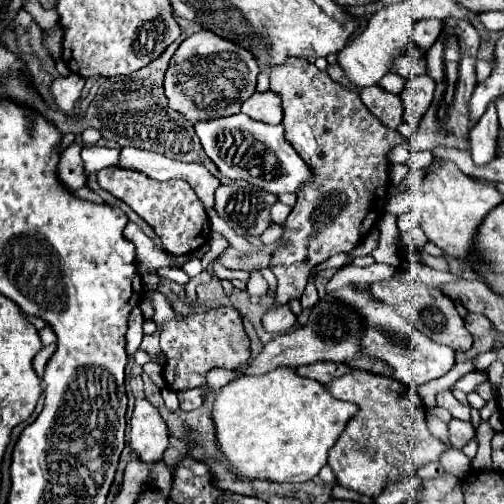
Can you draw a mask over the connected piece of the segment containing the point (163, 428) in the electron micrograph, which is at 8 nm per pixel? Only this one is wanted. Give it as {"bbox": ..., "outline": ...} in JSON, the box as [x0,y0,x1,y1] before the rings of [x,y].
{"bbox":[131,398,169,462],"outline":[[[137,398],[135,410],[131,416],[131,454],[145,462],[163,460],[163,452],[169,444],[167,424],[161,418],[159,410],[145,398]]]}

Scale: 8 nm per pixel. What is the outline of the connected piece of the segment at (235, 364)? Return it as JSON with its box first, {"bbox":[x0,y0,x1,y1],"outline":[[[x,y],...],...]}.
{"bbox":[149,290,251,392],"outline":[[[155,290],[149,292],[155,306],[155,324],[161,328],[161,350],[167,354],[167,364],[163,376],[167,384],[177,392],[185,388],[197,388],[205,384],[205,376],[211,368],[239,368],[251,356],[249,338],[241,324],[241,314],[233,308],[207,310],[207,314],[194,313],[181,316],[171,314],[172,306],[167,296]]]}

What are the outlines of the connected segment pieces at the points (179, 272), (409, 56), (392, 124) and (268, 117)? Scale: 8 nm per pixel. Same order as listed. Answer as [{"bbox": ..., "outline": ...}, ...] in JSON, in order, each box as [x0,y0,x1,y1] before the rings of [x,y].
[{"bbox":[156,267,190,285],"outline":[[[164,267],[157,270],[156,274],[160,277],[168,278],[180,285],[186,285],[190,281],[190,277],[182,270],[182,268]]]},{"bbox":[389,46,427,80],"outline":[[[411,46],[403,56],[399,56],[397,60],[393,60],[389,72],[401,74],[405,80],[409,80],[409,76],[427,74],[425,50],[421,50],[421,48],[417,48],[417,46]]]},{"bbox":[359,86,401,130],"outline":[[[369,86],[359,92],[363,104],[369,108],[369,112],[387,128],[397,130],[401,120],[401,98],[397,94],[385,92],[381,86]]]},{"bbox":[241,92,283,124],"outline":[[[255,92],[249,100],[245,100],[245,104],[241,106],[241,112],[265,124],[281,124],[283,120],[281,98],[273,92],[265,92],[265,94]]]}]

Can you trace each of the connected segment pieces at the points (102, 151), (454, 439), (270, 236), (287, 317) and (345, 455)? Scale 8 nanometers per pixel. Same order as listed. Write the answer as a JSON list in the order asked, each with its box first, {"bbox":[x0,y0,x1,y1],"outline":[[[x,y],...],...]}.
[{"bbox":[81,146,119,176],"outline":[[[83,146],[81,156],[85,162],[85,176],[89,176],[107,166],[113,166],[119,160],[119,150],[103,146]]]},{"bbox":[449,420,475,450],"outline":[[[461,420],[449,422],[449,440],[453,448],[461,450],[469,440],[473,440],[473,436],[475,436],[475,428],[471,426],[471,422],[461,422]]]},{"bbox":[261,223,283,245],"outline":[[[277,223],[271,224],[262,234],[261,239],[264,245],[271,245],[276,242],[283,233],[283,227]]]},{"bbox":[263,304,297,332],"outline":[[[281,304],[281,306],[275,306],[275,308],[269,308],[265,314],[263,314],[263,326],[267,332],[283,332],[287,328],[291,328],[295,324],[297,316],[291,312],[289,304]]]},{"bbox":[325,372,445,498],"outline":[[[349,372],[341,378],[327,382],[325,388],[333,398],[349,400],[359,408],[359,412],[349,420],[349,424],[341,432],[335,446],[329,450],[329,466],[335,472],[337,484],[361,492],[369,498],[375,498],[377,494],[381,494],[389,480],[399,480],[401,476],[417,472],[417,468],[421,468],[427,462],[437,462],[437,458],[445,450],[445,446],[427,430],[425,406],[415,388],[391,380],[391,376],[379,376],[371,372]]]}]

